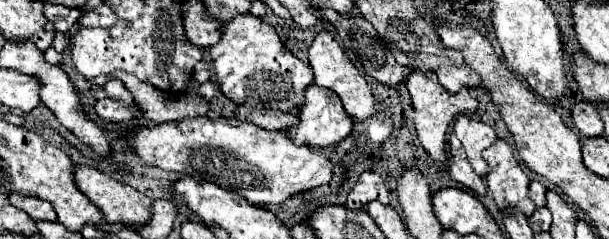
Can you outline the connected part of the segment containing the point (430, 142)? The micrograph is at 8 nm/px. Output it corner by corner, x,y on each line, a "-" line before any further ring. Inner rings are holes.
414,70
408,76
406,88
410,92
410,100
412,100
412,108
414,108
416,132
418,132
418,140
420,140
422,148
426,150
426,154
434,162
446,162
446,158
448,158
446,156
446,132
448,132
450,122
460,114
476,112
478,100
466,88
462,88
456,94
444,90
444,86
438,82
438,76
434,72
422,72
422,70

